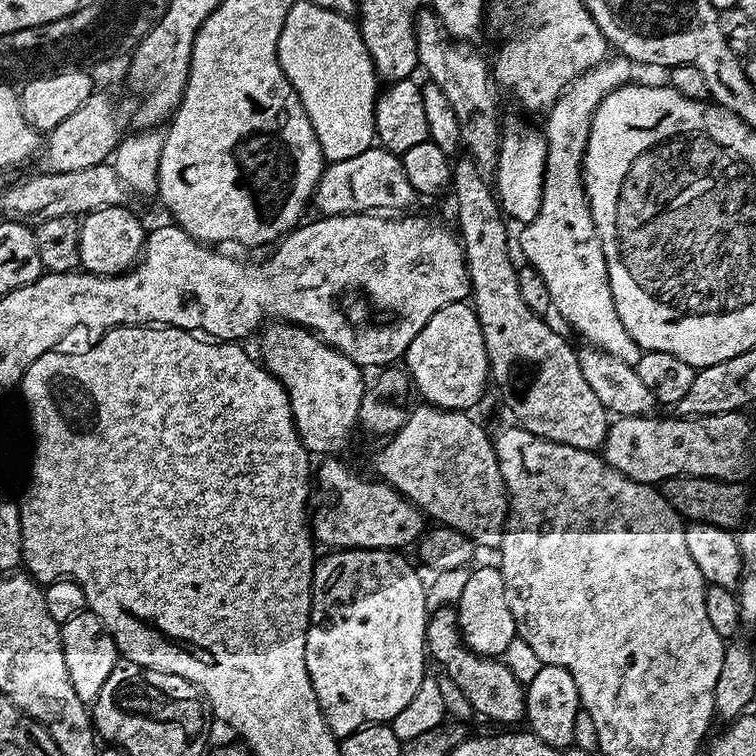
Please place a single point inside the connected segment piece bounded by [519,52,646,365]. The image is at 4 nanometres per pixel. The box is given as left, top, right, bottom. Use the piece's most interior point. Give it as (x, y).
(561, 242)

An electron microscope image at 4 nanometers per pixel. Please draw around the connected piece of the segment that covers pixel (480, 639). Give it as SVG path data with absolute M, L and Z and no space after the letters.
M473 567L468 577L459 585L460 597L454 601L456 624L464 645L479 656L503 657L504 651L517 639L514 614L510 614L510 602L506 602L506 582L499 567Z

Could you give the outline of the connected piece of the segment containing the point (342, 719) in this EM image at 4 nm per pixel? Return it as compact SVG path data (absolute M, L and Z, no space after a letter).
M342 548L332 550L324 561L315 565L312 573L312 623L308 629L306 638L306 666L310 674L310 682L314 686L314 694L320 703L320 713L324 715L324 721L332 735L343 738L354 734L359 728L366 728L370 724L386 724L395 716L402 714L403 708L410 703L410 698L418 694L418 686L426 679L424 672L424 660L426 661L426 633L428 631L428 596L424 593L424 584L420 576L408 565L408 560L399 551L393 549L360 549Z

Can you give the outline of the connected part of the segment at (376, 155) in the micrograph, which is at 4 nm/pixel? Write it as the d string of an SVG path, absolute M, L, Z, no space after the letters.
M379 146L367 148L362 154L354 154L354 158L346 158L329 163L316 187L314 208L320 216L342 216L349 212L376 212L392 210L388 208L408 208L418 200L418 194L410 186L406 178L403 159L397 153L388 152Z

